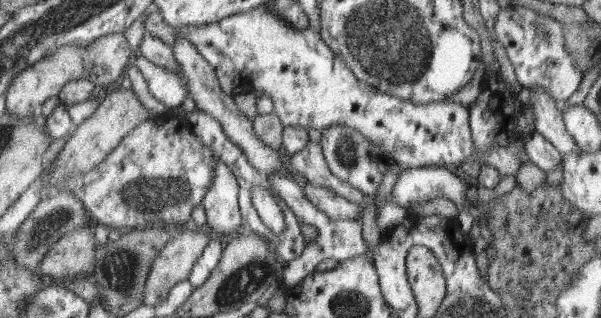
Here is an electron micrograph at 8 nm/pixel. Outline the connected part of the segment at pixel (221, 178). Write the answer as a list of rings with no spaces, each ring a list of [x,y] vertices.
[[[216,156],[216,178],[205,194],[203,206],[209,229],[229,235],[236,232],[243,222],[238,205],[240,187],[229,168]]]

